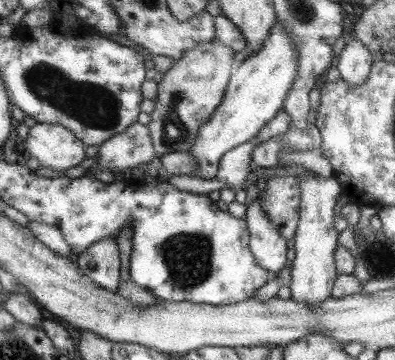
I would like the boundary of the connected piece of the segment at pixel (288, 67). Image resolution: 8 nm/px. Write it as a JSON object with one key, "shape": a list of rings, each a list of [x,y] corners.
{"shape":[[[275,18],[269,28],[269,36],[261,42],[261,49],[245,58],[241,65],[232,71],[221,103],[215,107],[209,120],[199,127],[195,143],[188,150],[195,158],[197,166],[193,177],[201,180],[215,179],[221,154],[253,138],[282,108],[287,90],[297,73],[296,51],[291,39],[293,38],[285,30],[285,26]]]}

